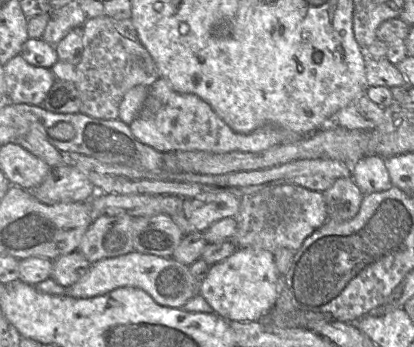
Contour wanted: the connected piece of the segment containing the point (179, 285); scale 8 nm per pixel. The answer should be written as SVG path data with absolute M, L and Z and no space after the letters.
M132 251L91 264L85 275L66 288L66 295L77 299L87 299L107 294L120 287L133 287L145 291L161 306L181 308L191 298L199 295L200 284L201 282L193 278L187 265L173 258Z

